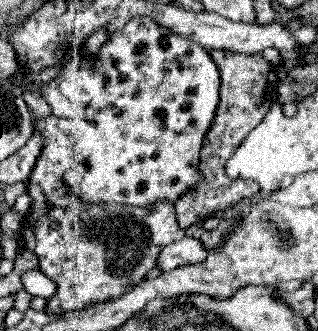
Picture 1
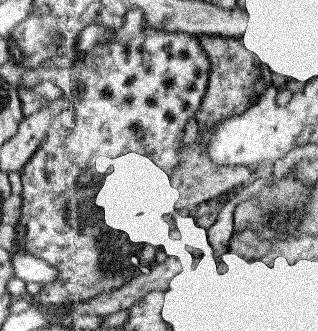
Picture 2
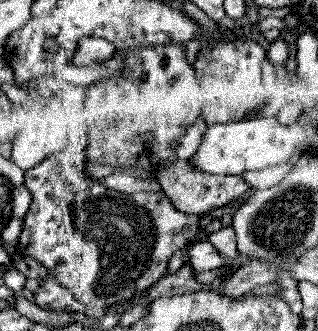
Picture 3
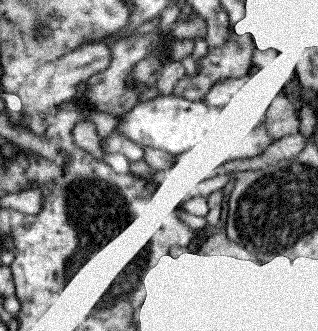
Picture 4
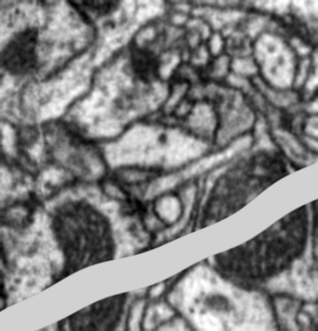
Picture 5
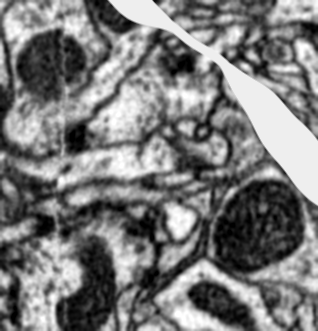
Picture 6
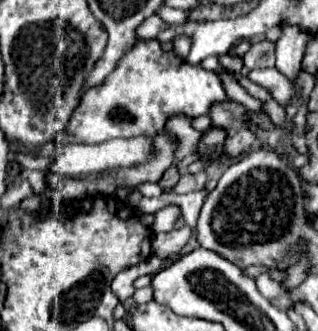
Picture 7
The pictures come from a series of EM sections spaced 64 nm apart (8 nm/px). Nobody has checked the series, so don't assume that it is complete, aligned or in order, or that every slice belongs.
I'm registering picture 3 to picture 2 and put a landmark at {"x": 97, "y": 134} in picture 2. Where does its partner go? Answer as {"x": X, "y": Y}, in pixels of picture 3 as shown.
{"x": 106, "y": 138}

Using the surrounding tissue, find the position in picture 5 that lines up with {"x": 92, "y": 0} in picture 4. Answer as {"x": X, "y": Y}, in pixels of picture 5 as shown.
{"x": 69, "y": 21}

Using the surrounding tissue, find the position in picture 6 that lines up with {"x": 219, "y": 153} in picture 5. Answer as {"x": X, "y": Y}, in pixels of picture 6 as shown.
{"x": 235, "y": 175}

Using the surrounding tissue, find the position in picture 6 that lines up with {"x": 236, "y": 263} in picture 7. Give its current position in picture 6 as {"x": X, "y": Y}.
{"x": 240, "y": 276}

